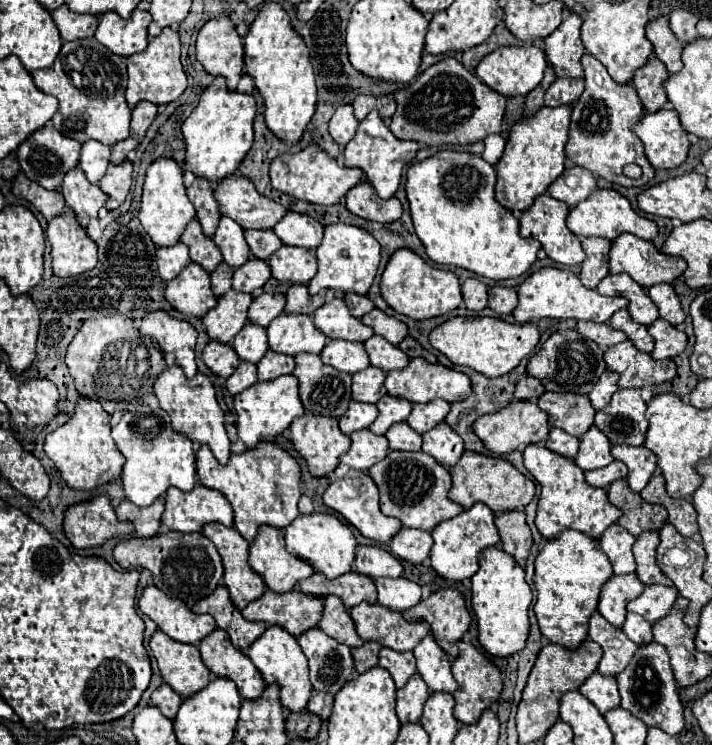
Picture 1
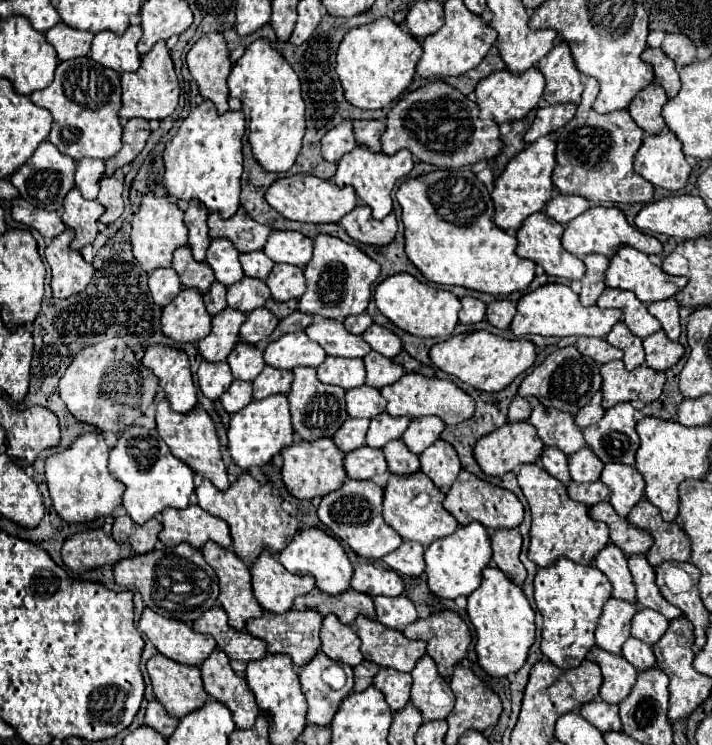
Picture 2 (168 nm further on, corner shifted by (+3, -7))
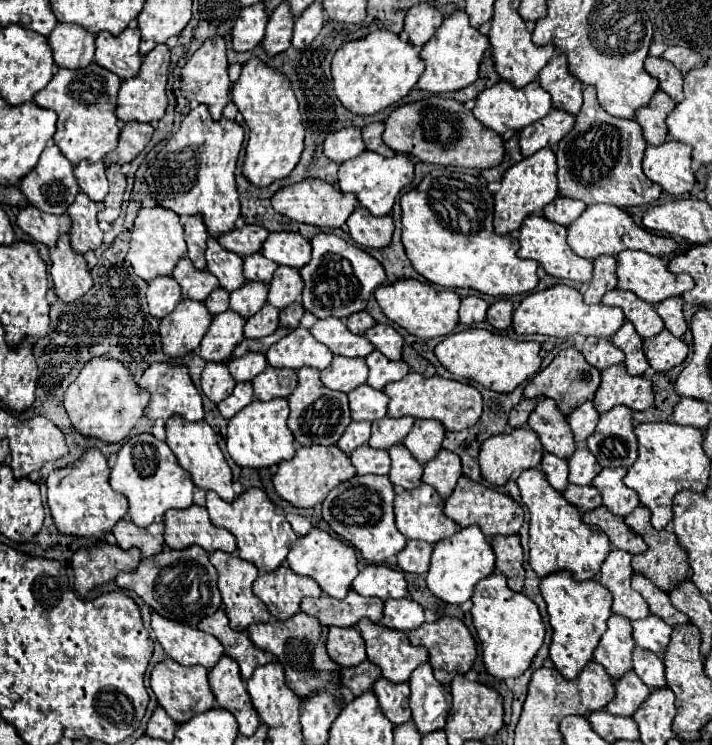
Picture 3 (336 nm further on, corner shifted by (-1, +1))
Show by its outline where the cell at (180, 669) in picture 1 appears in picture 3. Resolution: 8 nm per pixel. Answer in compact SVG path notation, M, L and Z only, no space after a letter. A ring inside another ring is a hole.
M166 657L162 663L158 663L152 671L150 677L150 687L158 699L158 705L176 721L176 723L184 723L188 719L192 719L194 715L200 715L208 709L214 707L214 693L208 685L208 671L200 665L196 667L182 667L180 663L170 661L170 657Z

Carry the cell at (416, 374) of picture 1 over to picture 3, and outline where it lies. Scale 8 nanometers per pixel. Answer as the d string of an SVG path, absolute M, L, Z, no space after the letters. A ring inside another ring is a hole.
M408 373L404 379L386 385L384 393L390 397L390 417L410 415L414 419L436 419L446 427L446 431L464 431L472 427L482 415L482 395L478 393L478 389L454 379L442 379L436 375L422 377L418 373Z

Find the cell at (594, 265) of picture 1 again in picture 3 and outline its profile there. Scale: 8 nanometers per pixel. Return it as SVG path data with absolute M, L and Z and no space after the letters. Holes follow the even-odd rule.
M600 257L594 261L594 277L588 283L588 289L584 293L584 303L600 303L602 295L606 291L612 291L616 287L616 257Z

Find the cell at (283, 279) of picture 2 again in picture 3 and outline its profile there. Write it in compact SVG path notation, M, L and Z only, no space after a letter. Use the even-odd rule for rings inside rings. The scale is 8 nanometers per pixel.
M278 267L274 273L274 279L270 283L270 291L268 291L268 303L284 309L290 303L300 299L302 293L302 277L296 269L292 267Z

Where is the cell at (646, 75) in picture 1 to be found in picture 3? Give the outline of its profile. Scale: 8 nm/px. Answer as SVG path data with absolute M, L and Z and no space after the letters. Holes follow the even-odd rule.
M656 91L652 101L640 111L636 111L636 121L642 127L642 133L648 145L662 145L666 141L668 137L666 117L674 107L676 103L664 91Z

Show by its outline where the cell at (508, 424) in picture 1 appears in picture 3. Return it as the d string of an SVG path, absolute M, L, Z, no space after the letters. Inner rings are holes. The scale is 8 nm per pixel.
M518 427L518 429L512 429L510 433L494 435L488 441L484 441L484 445L480 449L482 479L492 483L492 485L504 485L508 479L518 477L524 469L538 467L542 455L544 455L542 445L530 427Z

